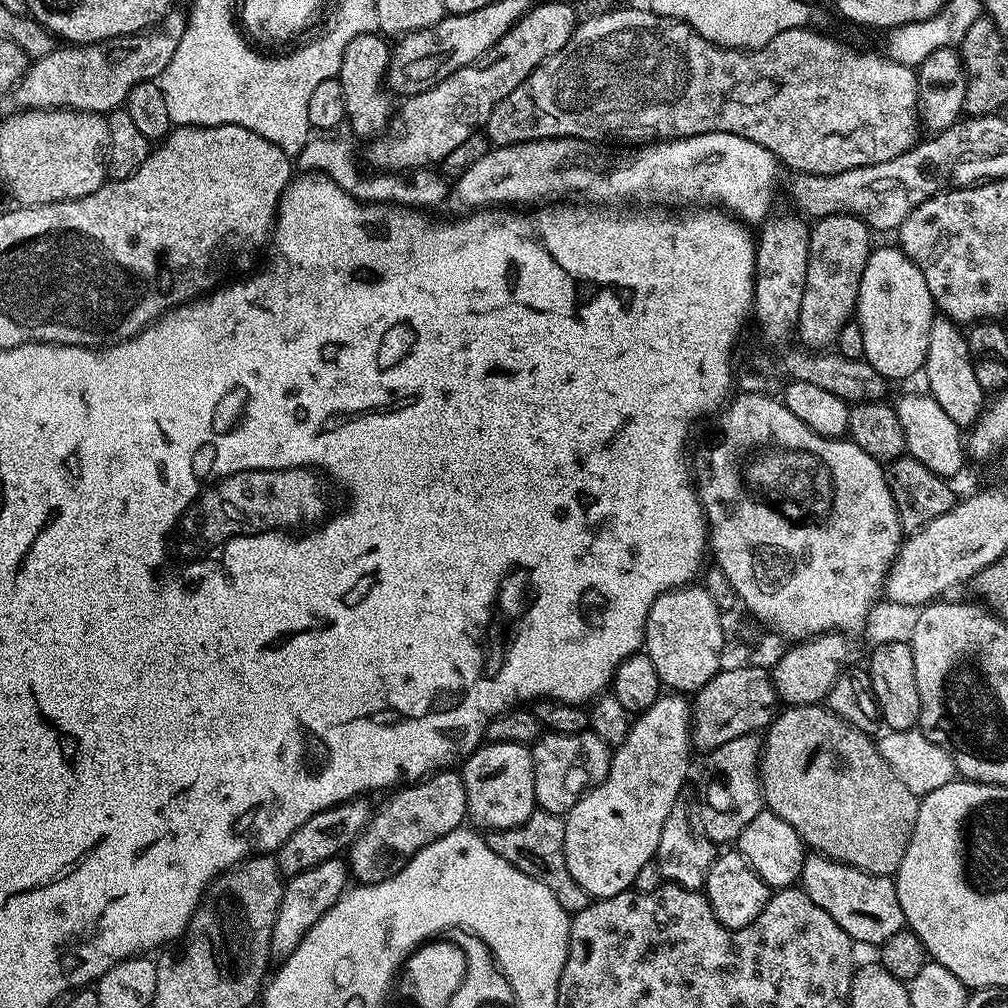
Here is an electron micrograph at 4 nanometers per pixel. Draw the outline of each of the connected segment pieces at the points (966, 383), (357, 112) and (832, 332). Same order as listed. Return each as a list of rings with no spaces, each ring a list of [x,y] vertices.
[[[943,314],[937,315],[930,326],[930,346],[922,376],[928,379],[926,388],[931,397],[959,429],[964,430],[975,424],[986,407],[986,393],[982,386],[978,386],[978,378],[974,378],[974,361],[968,349],[967,335],[961,325]]]
[[[367,32],[354,38],[350,46],[346,46],[346,54],[342,56],[338,79],[342,86],[342,98],[346,102],[348,111],[346,124],[347,127],[352,127],[353,137],[376,136],[387,126],[391,116],[393,119],[392,100],[388,97],[389,89],[386,87],[388,64],[391,61],[390,44],[383,35]]]
[[[843,212],[837,216],[821,216],[808,233],[808,265],[806,286],[802,294],[802,310],[798,333],[805,345],[823,349],[853,319],[858,302],[858,286],[862,286],[863,271],[874,249],[873,233],[858,216]]]

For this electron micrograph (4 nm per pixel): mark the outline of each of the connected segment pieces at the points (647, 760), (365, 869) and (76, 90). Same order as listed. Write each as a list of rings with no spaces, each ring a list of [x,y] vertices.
[[[664,694],[659,700],[655,700],[645,712],[639,713],[632,720],[632,729],[626,734],[626,742],[615,745],[612,752],[612,761],[610,762],[610,770],[606,774],[606,778],[597,788],[592,788],[576,803],[571,810],[566,813],[564,820],[564,853],[566,854],[566,866],[570,870],[570,874],[574,874],[574,882],[578,882],[578,886],[582,886],[582,890],[588,892],[589,897],[603,898],[613,896],[614,894],[622,894],[632,888],[634,878],[638,878],[638,870],[642,870],[642,866],[653,863],[658,850],[658,838],[662,838],[662,825],[666,823],[666,818],[677,807],[680,791],[684,788],[684,783],[688,780],[688,755],[694,752],[694,743],[692,741],[692,727],[694,725],[694,712],[683,695],[680,694]]]
[[[440,770],[419,782],[409,783],[401,792],[393,791],[388,801],[372,813],[364,833],[347,849],[346,860],[360,884],[377,884],[390,878],[418,850],[438,838],[455,832],[468,816],[466,786],[456,770]]]
[[[173,10],[159,24],[134,36],[115,36],[99,44],[58,46],[50,54],[29,63],[16,87],[11,89],[10,97],[20,110],[67,108],[74,112],[101,114],[117,111],[127,101],[132,88],[148,80],[156,80],[164,73],[166,66],[170,66],[170,58],[174,58],[174,50],[178,50],[178,42],[182,42],[185,23],[185,13]]]

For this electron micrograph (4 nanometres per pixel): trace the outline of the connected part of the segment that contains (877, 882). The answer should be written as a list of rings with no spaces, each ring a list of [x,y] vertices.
[[[812,854],[804,861],[799,883],[810,899],[822,906],[822,910],[826,910],[826,914],[830,914],[830,918],[834,918],[834,922],[838,922],[838,926],[842,926],[842,930],[846,930],[848,937],[857,945],[881,946],[906,928],[896,893],[896,882],[891,876],[871,876],[848,864]]]

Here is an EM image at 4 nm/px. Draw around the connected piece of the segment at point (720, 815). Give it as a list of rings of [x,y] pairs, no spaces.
[[[753,734],[751,736],[743,736],[742,738],[734,738],[734,742],[726,742],[726,746],[718,746],[714,751],[707,753],[703,757],[704,759],[704,804],[705,808],[700,812],[700,824],[698,820],[698,828],[700,828],[705,837],[711,840],[713,844],[717,846],[728,846],[731,842],[739,841],[740,835],[742,834],[742,830],[746,830],[746,826],[750,823],[750,818],[754,818],[762,811],[762,797],[760,795],[760,782],[758,779],[758,761],[760,758],[760,753],[762,751],[762,740],[759,735]]]

